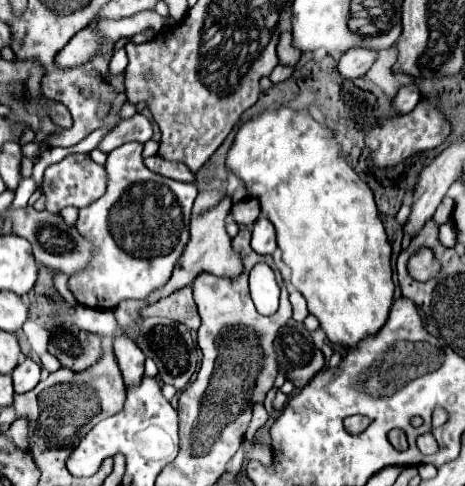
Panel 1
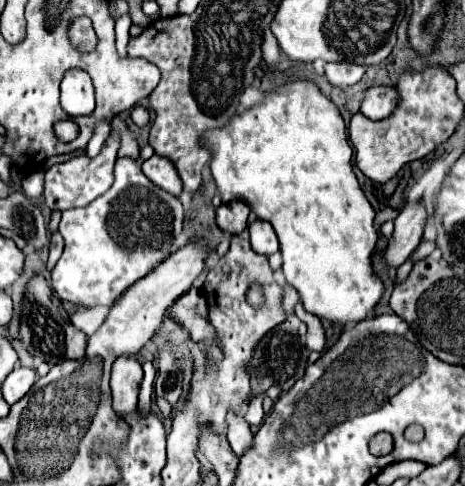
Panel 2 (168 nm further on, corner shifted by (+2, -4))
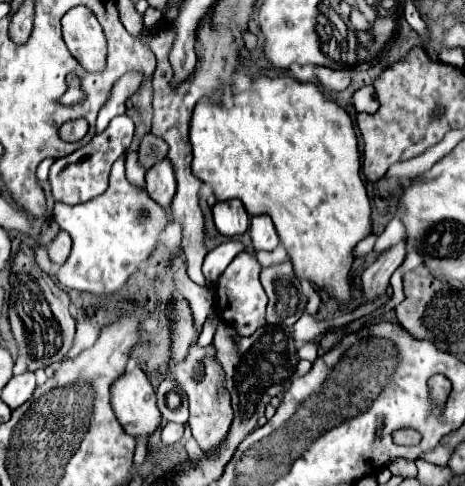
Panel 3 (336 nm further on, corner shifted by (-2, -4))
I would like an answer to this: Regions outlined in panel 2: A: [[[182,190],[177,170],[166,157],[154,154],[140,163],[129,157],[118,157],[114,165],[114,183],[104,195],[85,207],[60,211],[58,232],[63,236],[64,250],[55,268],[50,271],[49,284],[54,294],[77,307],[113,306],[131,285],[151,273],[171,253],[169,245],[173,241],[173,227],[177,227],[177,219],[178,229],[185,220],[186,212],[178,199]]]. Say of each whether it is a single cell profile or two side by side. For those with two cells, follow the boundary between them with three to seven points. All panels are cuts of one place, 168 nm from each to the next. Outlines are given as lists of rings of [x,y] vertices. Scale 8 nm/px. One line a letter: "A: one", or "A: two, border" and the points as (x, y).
A: two, border (140, 163), (140, 170), (154, 184), (177, 197)

